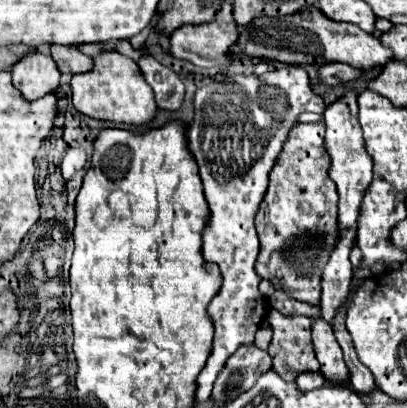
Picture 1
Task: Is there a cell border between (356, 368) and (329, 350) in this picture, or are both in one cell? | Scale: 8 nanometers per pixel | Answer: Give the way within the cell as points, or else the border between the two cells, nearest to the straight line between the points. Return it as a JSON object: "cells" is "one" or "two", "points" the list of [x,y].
{"cells":"two","points":[[331,325],[336,335],[337,343],[342,348],[345,363],[351,372],[351,380],[348,385]]}

